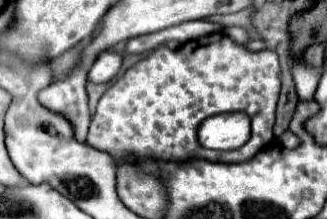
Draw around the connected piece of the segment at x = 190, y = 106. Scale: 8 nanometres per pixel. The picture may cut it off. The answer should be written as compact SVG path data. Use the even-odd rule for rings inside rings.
M214 32L210 36L190 40L182 44L178 50L168 50L165 45L158 46L145 59L128 69L119 81L111 84L100 98L90 122L88 144L112 154L118 160L122 160L126 154L136 154L140 158L152 156L168 160L186 160L196 156L210 162L244 162L274 140L272 126L280 92L278 72L280 72L278 56L272 50L250 52L240 44L236 44L234 40L230 40L224 32ZM236 110L250 114L252 120L250 140L240 150L230 150L230 152L204 148L196 136L198 124L212 114L236 112Z

